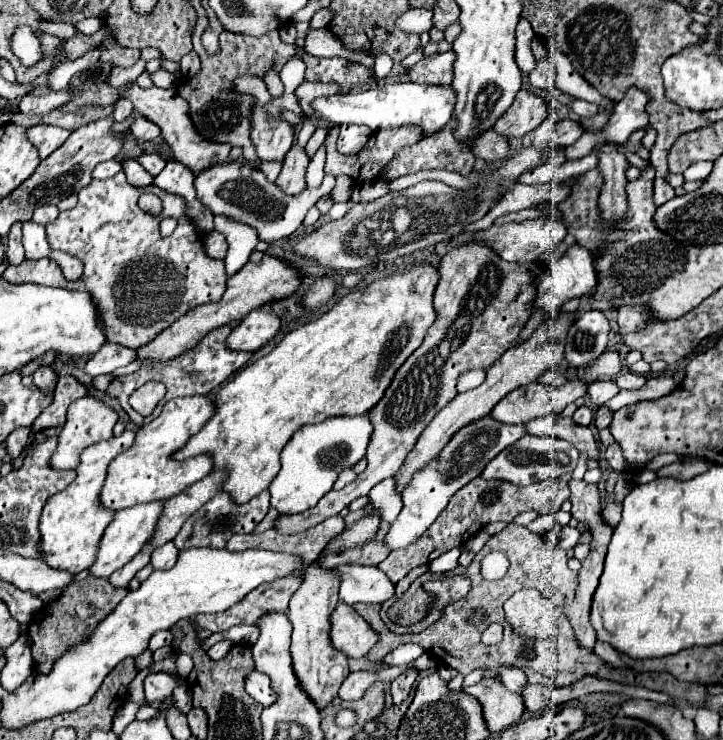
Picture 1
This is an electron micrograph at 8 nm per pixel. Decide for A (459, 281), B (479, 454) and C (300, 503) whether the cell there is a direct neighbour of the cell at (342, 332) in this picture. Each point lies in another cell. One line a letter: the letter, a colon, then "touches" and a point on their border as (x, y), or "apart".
A: touches (419, 344)
B: apart
C: touches (302, 426)

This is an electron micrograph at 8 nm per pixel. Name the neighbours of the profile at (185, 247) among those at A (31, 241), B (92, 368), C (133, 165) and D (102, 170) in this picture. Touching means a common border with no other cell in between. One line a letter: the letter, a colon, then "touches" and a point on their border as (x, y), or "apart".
A: touches (47, 237)
B: touches (122, 344)
C: touches (134, 185)
D: touches (107, 177)

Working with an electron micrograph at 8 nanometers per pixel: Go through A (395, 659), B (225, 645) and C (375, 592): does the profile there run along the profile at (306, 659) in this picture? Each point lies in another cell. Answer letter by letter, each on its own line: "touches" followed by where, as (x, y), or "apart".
A: apart
B: apart
C: touches (338, 583)

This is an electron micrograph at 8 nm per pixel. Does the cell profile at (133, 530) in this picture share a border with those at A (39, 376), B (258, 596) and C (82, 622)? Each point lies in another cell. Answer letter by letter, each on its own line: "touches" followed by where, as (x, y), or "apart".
A: apart
B: apart
C: touches (97, 576)

